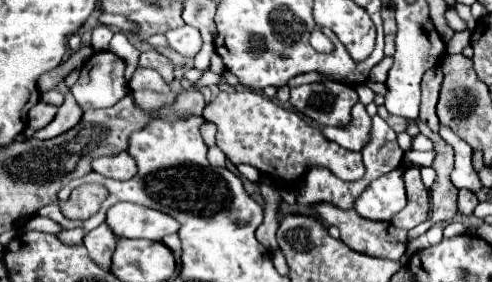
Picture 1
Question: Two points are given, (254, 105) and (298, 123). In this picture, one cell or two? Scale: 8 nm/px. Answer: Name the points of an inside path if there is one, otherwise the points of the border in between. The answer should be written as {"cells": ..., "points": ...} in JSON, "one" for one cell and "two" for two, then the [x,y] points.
{"cells":"one","points":[[262,120],[295,124]]}

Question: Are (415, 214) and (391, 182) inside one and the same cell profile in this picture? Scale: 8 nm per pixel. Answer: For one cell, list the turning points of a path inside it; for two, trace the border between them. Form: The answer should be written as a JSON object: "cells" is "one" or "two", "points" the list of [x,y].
{"cells":"two","points":[[391,222],[392,217],[394,217],[396,213],[399,213],[407,205],[407,193],[405,190],[402,168]]}

